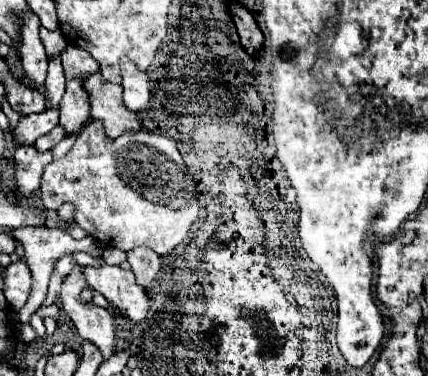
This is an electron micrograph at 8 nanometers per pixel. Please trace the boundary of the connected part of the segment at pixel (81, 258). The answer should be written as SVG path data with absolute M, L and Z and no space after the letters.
M75 251L73 253L73 259L75 259L75 263L77 265L81 265L81 267L87 267L87 265L97 265L97 267L101 267L103 265L103 259L95 259L95 257L91 257L89 253L83 253L83 251Z

